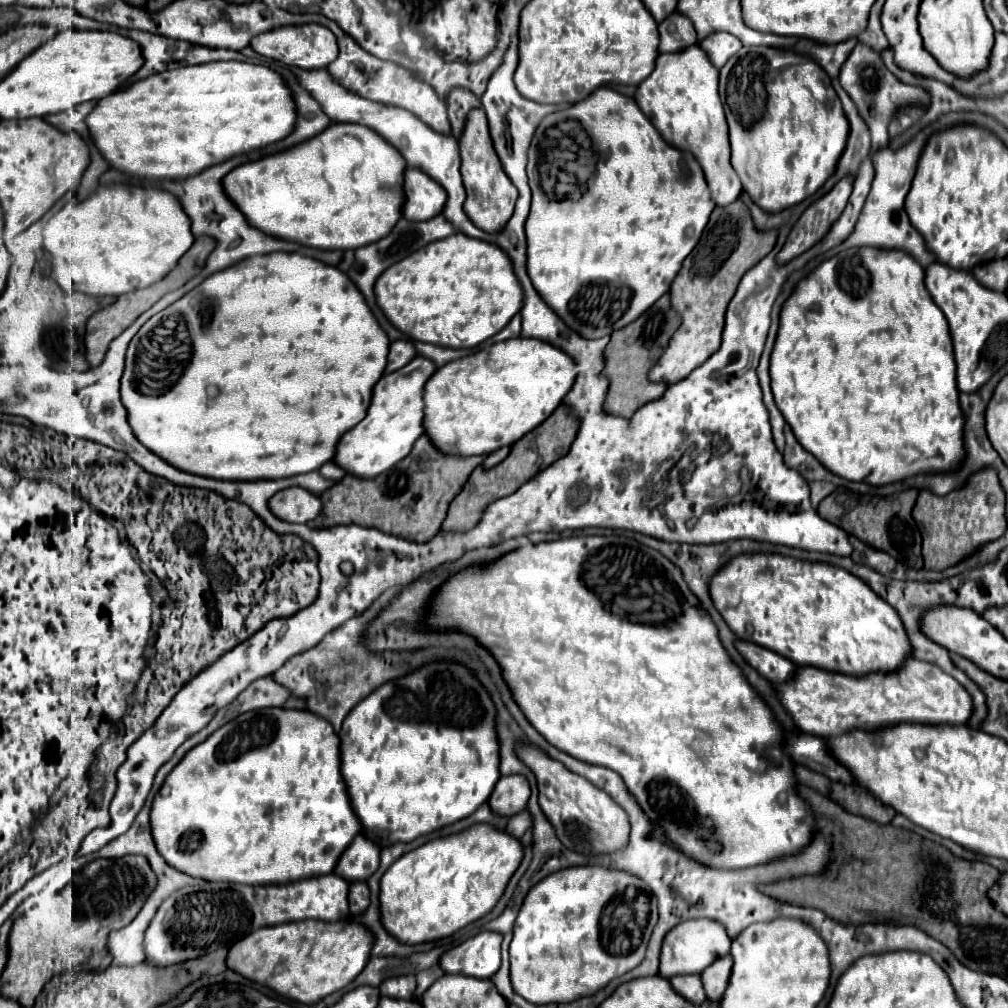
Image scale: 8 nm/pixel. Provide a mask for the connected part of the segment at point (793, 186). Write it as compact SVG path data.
M741 46L739 54L733 54L727 60L727 66L723 66L719 76L719 94L729 124L731 164L743 182L743 190L767 212L789 208L823 186L833 174L843 146L847 144L849 122L831 86L831 78L815 60L799 58L809 56L767 46Z

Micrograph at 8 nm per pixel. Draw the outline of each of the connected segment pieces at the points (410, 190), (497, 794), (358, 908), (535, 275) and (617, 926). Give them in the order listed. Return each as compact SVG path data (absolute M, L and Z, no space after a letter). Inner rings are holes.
M419 168L405 172L405 218L427 220L443 212L447 192Z
M505 776L499 780L499 784L495 784L495 790L489 796L487 804L493 814L515 816L525 810L529 794L531 790L523 776Z
M351 882L351 892L349 892L349 912L351 916L361 914L369 906L369 888L365 882Z
M605 86L583 102L543 118L529 148L527 176L533 194L525 224L529 278L559 318L585 338L601 338L631 324L667 294L715 208L707 182L703 188L703 170L697 160L689 154L689 182L683 180L683 152L663 140L633 98ZM561 184L579 186L561 190ZM547 188L559 192L549 198ZM571 190L581 190L581 196L571 198Z
M605 866L565 868L535 884L523 898L509 948L515 992L531 1004L573 1002L639 966L657 924L657 900L643 886L635 874ZM647 896L649 908L639 912L635 906Z

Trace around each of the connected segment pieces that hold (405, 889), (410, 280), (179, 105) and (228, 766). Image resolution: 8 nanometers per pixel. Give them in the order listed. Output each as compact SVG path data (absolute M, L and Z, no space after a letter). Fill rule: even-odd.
M489 824L431 840L393 862L379 882L383 928L403 944L421 944L451 936L485 916L501 898L523 856L519 840Z
M453 234L449 238L427 244L425 248L409 254L407 258L393 264L379 276L375 284L377 304L385 316L413 340L439 344L447 348L475 348L487 338L501 332L509 320L523 308L523 288L513 270L511 258L499 246L469 238L465 234Z
M205 62L197 66L183 66L177 70L147 76L133 82L125 90L97 102L95 110L87 116L93 142L107 158L111 168L143 178L187 178L199 174L207 166L215 166L243 152L251 152L283 140L295 128L297 106L291 90L269 66L251 62Z
M265 708L241 714L235 720L227 722L225 726L215 730L215 734L211 734L205 742L201 742L185 754L185 758L165 778L159 794L151 804L151 834L155 838L155 846L159 846L159 854L163 856L163 860L169 866L175 866L175 870L207 882L239 882L249 886L269 886L287 884L309 876L331 874L335 862L359 832L361 824L349 804L347 788L339 772L339 738L329 722L323 722L323 718L315 718L315 714L305 710Z

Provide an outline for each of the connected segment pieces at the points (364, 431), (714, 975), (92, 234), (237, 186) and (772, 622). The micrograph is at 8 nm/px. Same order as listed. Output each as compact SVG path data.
M417 356L407 366L403 366L403 370L397 370L395 374L385 374L375 384L367 416L355 428L345 432L339 440L333 462L347 470L347 474L373 478L403 460L413 450L415 440L425 432L423 388L435 370L437 366L431 364L429 358Z
M731 954L715 960L711 966L707 966L707 970L703 970L703 984L705 984L705 994L709 1000L721 1000L723 998L723 990L727 988L729 976L731 976Z
M129 184L99 186L83 202L67 202L43 230L43 246L55 264L57 282L69 292L83 292L91 296L121 296L159 282L177 266L193 240L191 220L185 216L179 198L167 190Z
M333 122L315 138L285 152L237 166L223 180L227 196L247 216L249 224L265 234L323 250L357 250L387 236L403 218L405 160L385 138L361 124Z
M773 552L741 554L739 558L731 558L731 562L711 578L711 600L727 626L741 640L769 648L797 666L865 676L875 670L897 670L911 654L911 644L895 610L891 610L891 606L887 606L887 602L883 602L863 580L839 566L805 562Z

